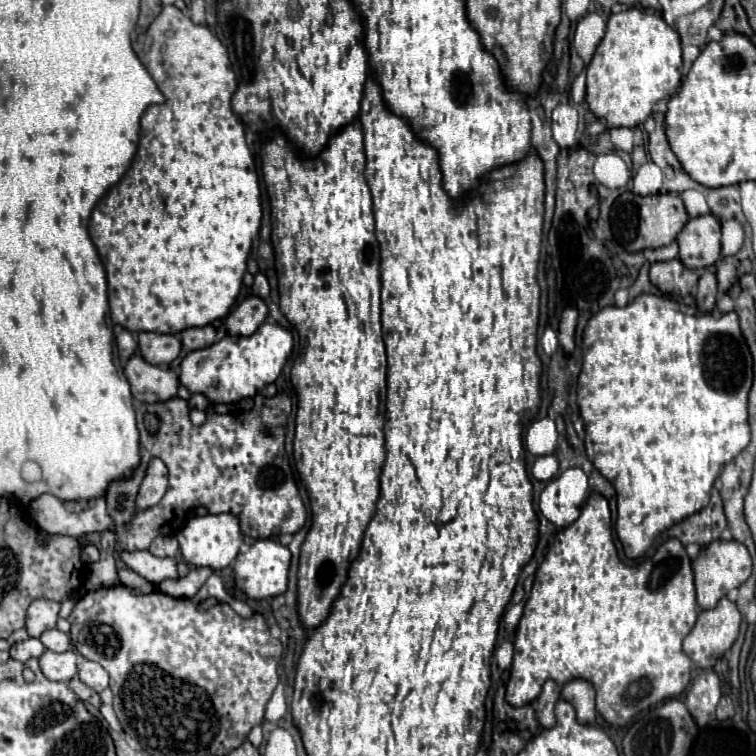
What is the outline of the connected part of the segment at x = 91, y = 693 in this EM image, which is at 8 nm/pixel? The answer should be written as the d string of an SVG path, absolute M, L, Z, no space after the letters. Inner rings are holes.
M74 676L74 678L70 680L70 688L72 688L72 692L74 692L82 702L90 702L90 704L92 704L92 706L96 706L96 708L100 708L100 706L102 706L100 694L98 694L96 690L88 688L86 684L82 684L78 676Z

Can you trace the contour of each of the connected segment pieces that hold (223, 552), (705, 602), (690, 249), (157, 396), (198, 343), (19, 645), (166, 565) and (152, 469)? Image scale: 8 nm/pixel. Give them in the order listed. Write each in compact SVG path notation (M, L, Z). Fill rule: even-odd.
M206 514L202 518L192 518L178 534L176 534L178 542L180 542L180 552L184 556L184 560L192 566L208 566L212 570L222 570L226 566L230 566L238 552L240 546L244 544L244 534L240 530L240 518L234 514Z
M714 540L706 546L704 556L696 558L694 564L694 584L696 584L696 600L698 606L714 608L722 596L726 596L732 588L738 588L752 572L752 558L748 554L748 548L742 542L736 540Z
M704 214L688 220L676 238L680 246L680 260L688 268L706 268L720 258L720 220L714 214Z
M138 354L128 360L124 374L130 382L132 396L146 404L166 402L166 400L174 398L178 392L178 386L180 386L178 374L174 370L152 366Z
M212 324L208 326L200 326L200 328L186 328L184 332L180 332L182 344L188 350L196 350L196 348L206 348L210 344L214 344L216 340L216 330Z
M28 638L24 642L16 642L10 648L10 656L20 662L26 662L30 658L40 658L42 652L44 652L44 644L38 638Z
M122 550L120 552L120 560L130 570L134 570L136 574L144 576L146 580L150 580L154 584L160 584L166 578L172 578L172 580L180 578L174 558L156 558L148 550L138 550L138 552Z
M152 460L150 466L148 466L148 472L146 472L146 478L140 486L136 508L146 510L150 506L156 506L162 500L166 486L168 486L168 470L166 470L164 462Z

